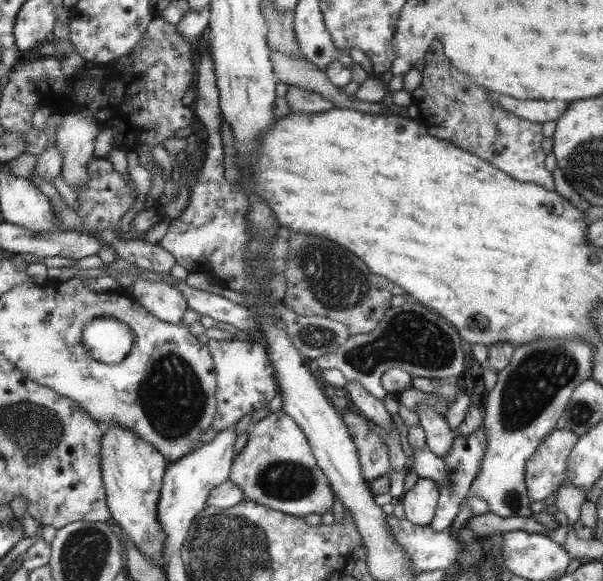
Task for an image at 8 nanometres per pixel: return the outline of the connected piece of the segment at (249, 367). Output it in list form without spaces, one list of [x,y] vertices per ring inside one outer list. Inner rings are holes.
[[[215,341],[206,343],[215,360],[216,370],[216,425],[212,429],[220,431],[234,424],[248,412],[267,407],[277,395],[275,371],[261,344],[255,341]]]

